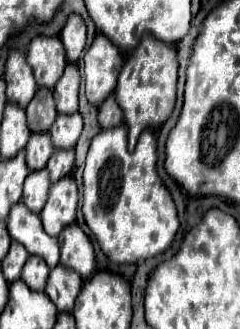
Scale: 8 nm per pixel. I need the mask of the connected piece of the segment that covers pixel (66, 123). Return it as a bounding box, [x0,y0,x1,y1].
[49,113,83,149]

